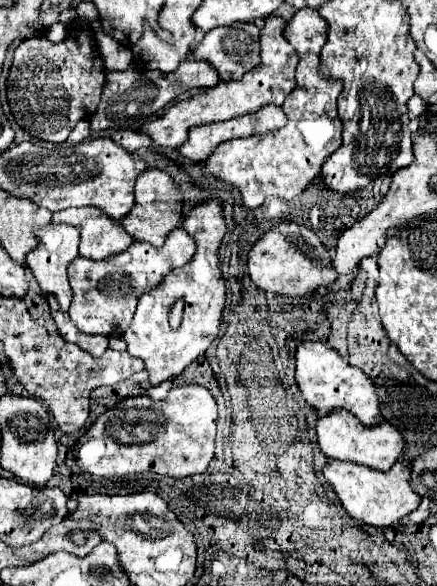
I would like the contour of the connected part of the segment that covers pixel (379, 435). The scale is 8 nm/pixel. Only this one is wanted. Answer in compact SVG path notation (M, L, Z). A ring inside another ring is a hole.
M338 410L326 418L320 418L316 432L318 432L318 446L330 460L364 464L380 472L388 472L394 466L394 462L406 452L406 440L392 424L382 420L374 428L366 428L358 418L350 416L350 412L346 410Z

